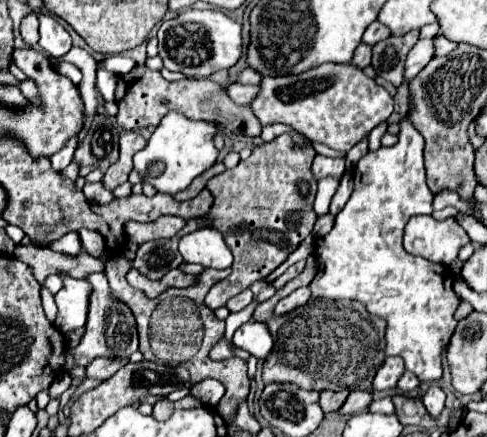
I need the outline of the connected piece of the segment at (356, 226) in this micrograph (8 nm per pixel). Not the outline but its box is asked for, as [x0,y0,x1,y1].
[312,120,460,382]

